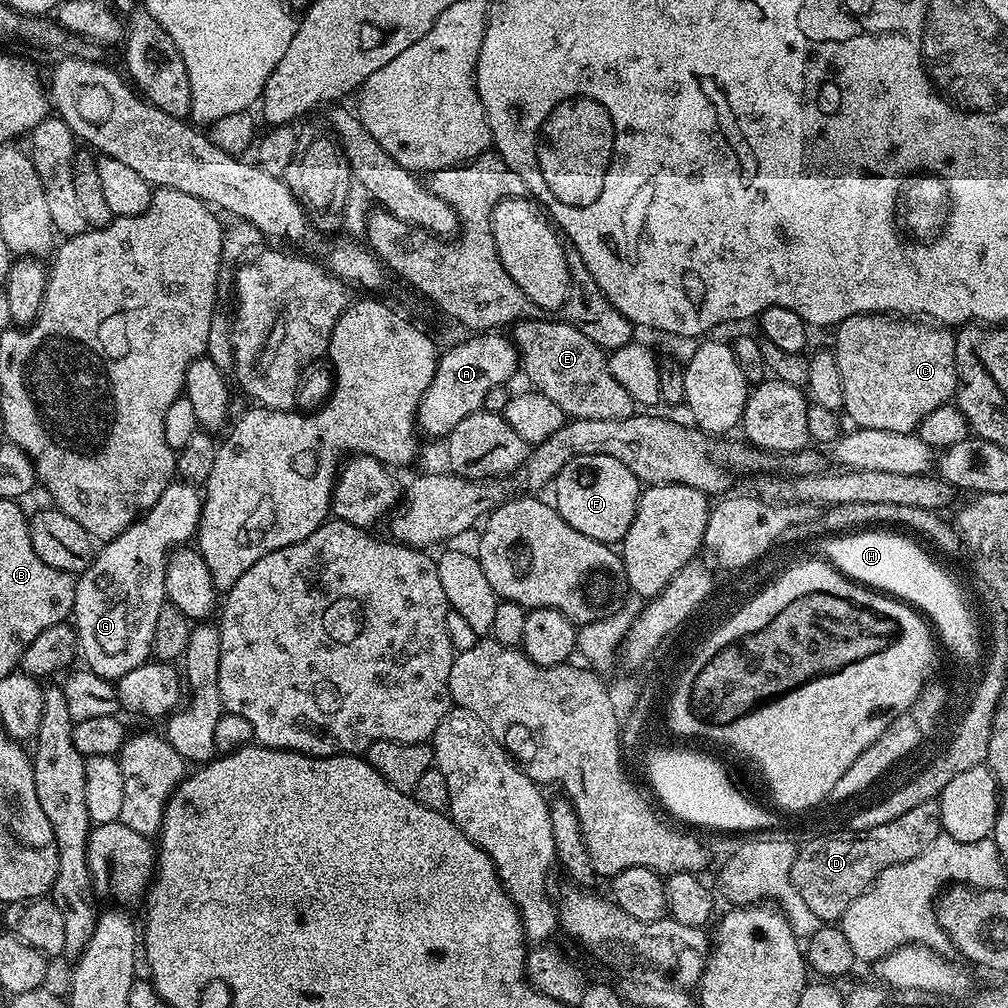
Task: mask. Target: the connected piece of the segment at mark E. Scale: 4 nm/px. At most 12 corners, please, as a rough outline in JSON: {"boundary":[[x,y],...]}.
{"boundary":[[567,319],[510,332],[522,376],[573,420],[637,411]]}

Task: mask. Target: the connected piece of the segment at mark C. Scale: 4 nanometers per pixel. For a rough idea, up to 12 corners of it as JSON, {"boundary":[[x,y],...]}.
{"boundary":[[888,314],[835,325],[843,411],[916,432],[956,395],[956,338]]}

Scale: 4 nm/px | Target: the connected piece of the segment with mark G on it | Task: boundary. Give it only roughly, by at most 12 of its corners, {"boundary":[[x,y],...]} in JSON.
{"boundary":[[173,482],[79,573],[71,619],[94,674],[149,663],[170,550],[202,492]]}

